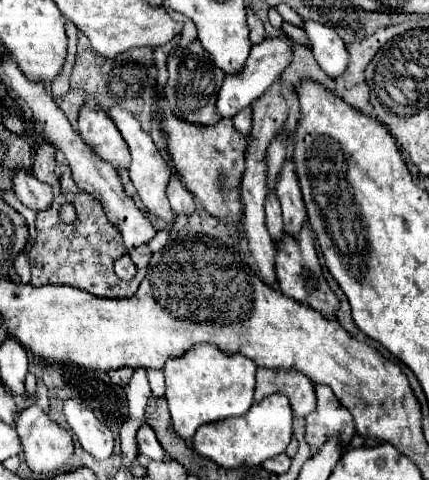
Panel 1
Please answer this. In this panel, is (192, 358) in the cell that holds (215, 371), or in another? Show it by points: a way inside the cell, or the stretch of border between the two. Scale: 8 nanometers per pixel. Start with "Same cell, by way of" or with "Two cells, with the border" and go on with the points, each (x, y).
Same cell, by way of (204, 362)

